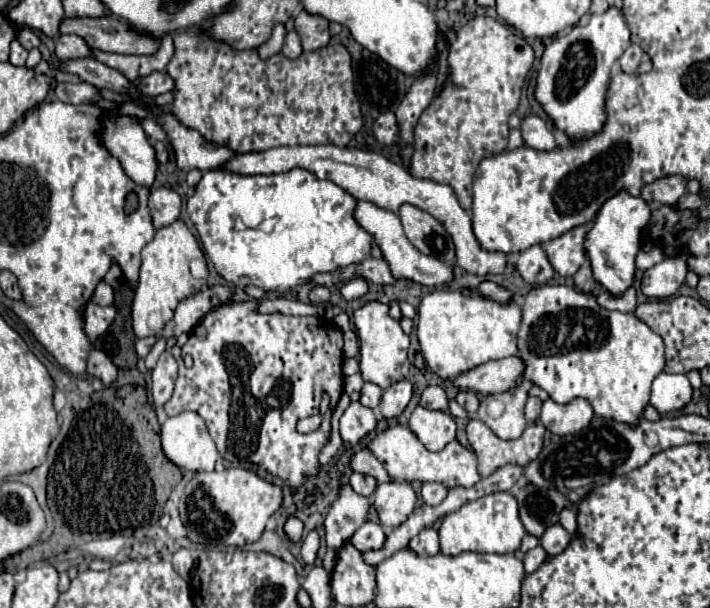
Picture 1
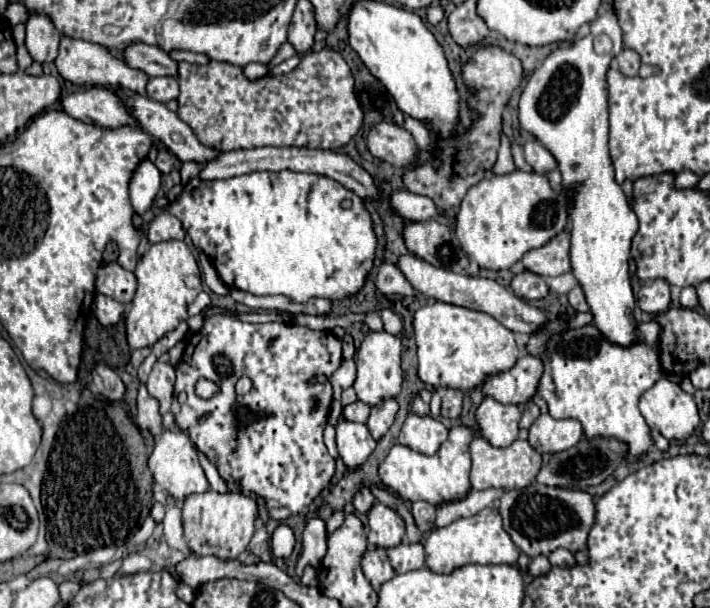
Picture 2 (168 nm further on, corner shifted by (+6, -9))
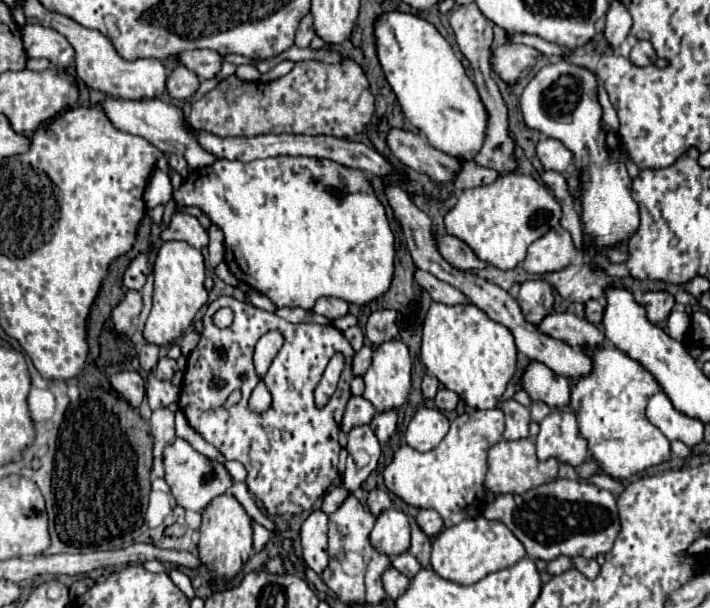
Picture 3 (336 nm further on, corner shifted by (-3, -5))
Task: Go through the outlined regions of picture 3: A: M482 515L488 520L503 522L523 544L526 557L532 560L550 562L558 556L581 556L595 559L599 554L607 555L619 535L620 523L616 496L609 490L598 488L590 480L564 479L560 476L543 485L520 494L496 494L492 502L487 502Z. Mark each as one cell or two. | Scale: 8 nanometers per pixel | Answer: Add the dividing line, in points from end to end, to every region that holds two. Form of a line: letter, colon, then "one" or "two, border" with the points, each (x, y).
A: one

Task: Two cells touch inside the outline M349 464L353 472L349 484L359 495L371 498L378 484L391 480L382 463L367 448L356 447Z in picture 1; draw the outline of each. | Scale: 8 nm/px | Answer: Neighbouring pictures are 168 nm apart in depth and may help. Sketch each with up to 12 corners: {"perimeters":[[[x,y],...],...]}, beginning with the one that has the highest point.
{"perimeters":[[[356,447],[352,472],[371,475],[379,484],[391,480],[382,463],[367,448]],[[353,472],[349,478],[352,490],[371,498],[376,478]]]}

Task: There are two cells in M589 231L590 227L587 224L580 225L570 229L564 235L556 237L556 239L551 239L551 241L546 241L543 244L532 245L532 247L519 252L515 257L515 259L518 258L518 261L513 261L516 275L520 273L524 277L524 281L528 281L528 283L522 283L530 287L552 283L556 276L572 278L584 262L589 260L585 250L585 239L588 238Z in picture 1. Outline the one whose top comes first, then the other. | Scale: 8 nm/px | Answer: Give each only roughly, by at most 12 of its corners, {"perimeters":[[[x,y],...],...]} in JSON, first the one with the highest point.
{"perimeters":[[[587,224],[541,244],[556,276],[589,260]],[[541,244],[516,255],[516,275],[530,287],[552,283],[554,267]]]}

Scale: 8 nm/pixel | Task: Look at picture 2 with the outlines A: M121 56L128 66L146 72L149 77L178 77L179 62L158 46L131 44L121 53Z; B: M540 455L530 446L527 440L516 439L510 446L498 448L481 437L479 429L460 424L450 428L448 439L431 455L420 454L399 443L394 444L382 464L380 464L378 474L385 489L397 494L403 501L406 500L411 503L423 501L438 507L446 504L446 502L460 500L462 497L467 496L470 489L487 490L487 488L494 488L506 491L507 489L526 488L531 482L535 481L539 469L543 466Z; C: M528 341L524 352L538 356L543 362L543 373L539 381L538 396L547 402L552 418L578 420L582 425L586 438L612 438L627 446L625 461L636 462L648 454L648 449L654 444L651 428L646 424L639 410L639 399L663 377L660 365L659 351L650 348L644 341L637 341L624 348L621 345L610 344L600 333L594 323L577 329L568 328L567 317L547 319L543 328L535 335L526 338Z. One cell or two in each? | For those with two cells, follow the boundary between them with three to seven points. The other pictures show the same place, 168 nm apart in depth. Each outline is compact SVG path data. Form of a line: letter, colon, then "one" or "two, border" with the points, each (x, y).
A: one
B: two, border (480, 437), (476, 437), (468, 446), (470, 457), (468, 479), (471, 488)
C: one

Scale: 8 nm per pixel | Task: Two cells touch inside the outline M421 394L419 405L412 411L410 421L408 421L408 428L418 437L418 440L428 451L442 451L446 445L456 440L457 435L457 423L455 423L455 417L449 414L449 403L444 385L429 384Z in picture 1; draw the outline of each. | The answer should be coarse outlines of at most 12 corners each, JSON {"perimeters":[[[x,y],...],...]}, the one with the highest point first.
{"perimeters":[[[429,384],[421,407],[449,412],[444,385]],[[417,405],[408,428],[428,451],[456,440],[449,412]]]}

